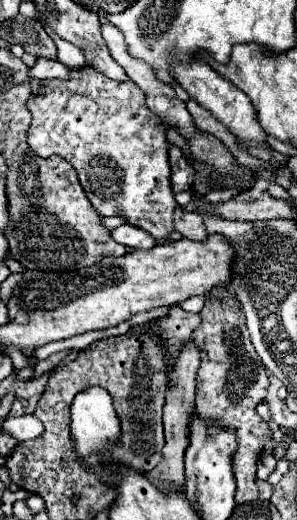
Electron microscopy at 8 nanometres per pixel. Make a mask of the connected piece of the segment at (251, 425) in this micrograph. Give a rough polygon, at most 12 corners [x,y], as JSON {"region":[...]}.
{"region":[[233,289],[209,297],[197,413],[237,429],[237,503],[259,499],[269,377]]}

